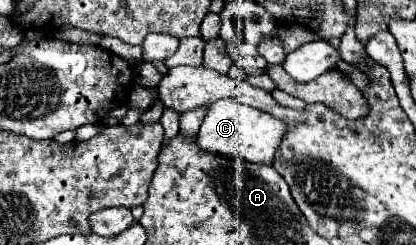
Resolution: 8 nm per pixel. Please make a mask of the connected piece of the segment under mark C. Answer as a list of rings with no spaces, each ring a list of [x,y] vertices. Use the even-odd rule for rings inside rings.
[[[220,99],[210,105],[202,127],[198,131],[198,145],[206,151],[220,155],[232,155],[236,159],[246,159],[258,165],[270,165],[276,149],[280,147],[284,135],[292,129],[292,123],[276,119],[264,111],[256,111],[248,105],[236,103],[236,99]]]

